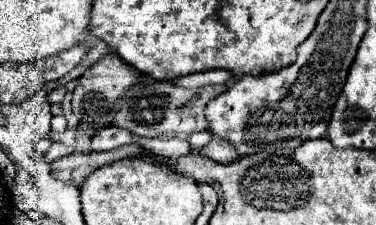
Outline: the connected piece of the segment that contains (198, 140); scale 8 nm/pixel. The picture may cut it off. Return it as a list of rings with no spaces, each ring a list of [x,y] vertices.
[[[203,130],[203,132],[197,132],[197,134],[193,134],[193,138],[189,138],[189,144],[191,144],[191,154],[197,154],[207,142],[211,140],[211,134],[207,132],[207,130]]]

